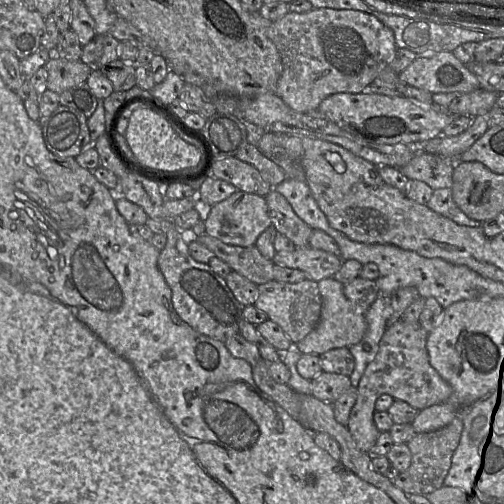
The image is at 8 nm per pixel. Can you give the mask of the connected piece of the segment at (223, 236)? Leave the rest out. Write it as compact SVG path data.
M237 190L225 200L203 210L205 234L225 244L241 247L253 246L259 235L271 226L265 197Z

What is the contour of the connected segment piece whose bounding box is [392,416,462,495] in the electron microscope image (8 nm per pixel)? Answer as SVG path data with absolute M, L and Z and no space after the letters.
M459 416L447 426L427 433L416 433L407 445L411 451L411 464L407 470L399 473L393 484L406 495L427 495L443 486L443 481L451 466L451 458L458 446L462 431L462 421Z

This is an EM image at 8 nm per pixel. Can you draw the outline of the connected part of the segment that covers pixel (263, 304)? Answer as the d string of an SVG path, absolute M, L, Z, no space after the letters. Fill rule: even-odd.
M304 279L295 283L271 280L257 287L253 304L264 312L268 319L278 324L293 343L301 341L317 325L321 313L321 296L317 282Z

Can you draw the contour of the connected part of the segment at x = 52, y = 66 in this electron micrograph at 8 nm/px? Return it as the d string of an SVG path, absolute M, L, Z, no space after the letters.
M52 56L44 68L46 70L47 89L57 94L86 82L92 72L80 60L68 61L56 56Z

